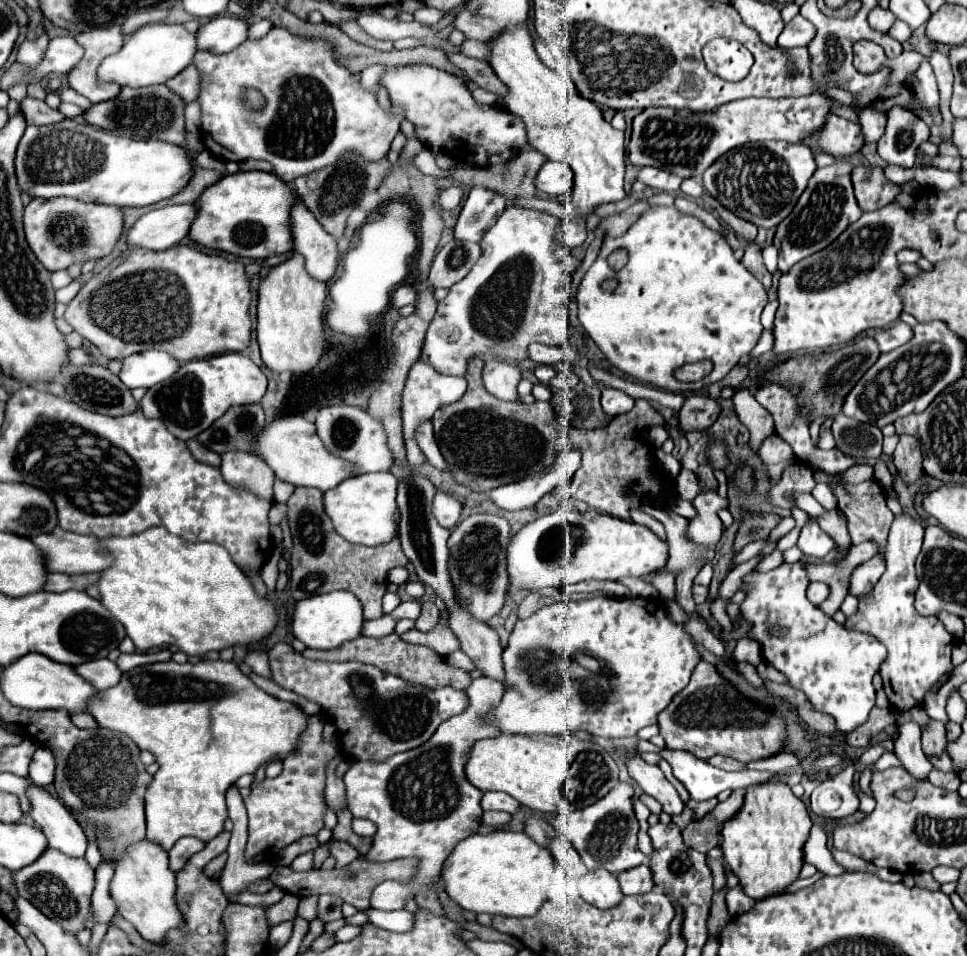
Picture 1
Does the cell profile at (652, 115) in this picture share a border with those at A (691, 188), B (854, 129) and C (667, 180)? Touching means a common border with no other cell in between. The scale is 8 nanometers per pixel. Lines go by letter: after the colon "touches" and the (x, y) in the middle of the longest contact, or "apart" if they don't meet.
A: touches (691, 177)
B: touches (818, 132)
C: touches (663, 170)

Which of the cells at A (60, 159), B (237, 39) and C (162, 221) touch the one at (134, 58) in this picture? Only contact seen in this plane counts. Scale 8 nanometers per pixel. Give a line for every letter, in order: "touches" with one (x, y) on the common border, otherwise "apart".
A: apart
B: touches (196, 42)
C: apart

